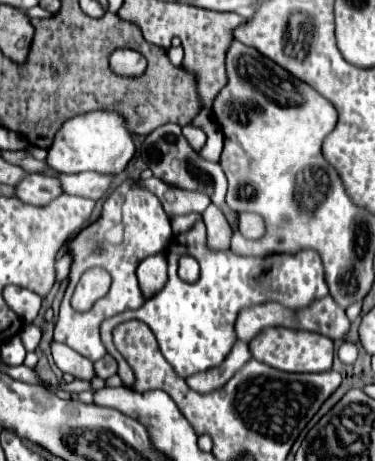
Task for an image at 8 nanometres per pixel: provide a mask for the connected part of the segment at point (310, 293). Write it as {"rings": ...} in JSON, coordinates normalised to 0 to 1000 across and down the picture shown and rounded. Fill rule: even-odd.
{"rings":[[[531,484],[520,497],[488,505],[488,514],[461,514],[445,544],[451,597],[445,614],[429,631],[387,653],[387,662],[365,675],[328,675],[269,705],[269,735],[291,770],[301,770],[317,787],[317,818],[328,822],[333,839],[360,835],[360,809],[328,779],[328,770],[301,753],[301,714],[317,701],[365,692],[397,705],[413,722],[424,757],[461,805],[499,822],[520,809],[541,809],[557,800],[584,796],[605,770],[616,766],[621,748],[632,744],[627,696],[643,670],[696,662],[696,657],[744,657],[776,675],[803,675],[877,640],[872,610],[861,605],[861,570],[851,549],[835,540],[803,540],[787,553],[739,549],[723,557],[637,557],[605,544],[568,544],[547,518],[547,488]],[[477,553],[515,553],[536,575],[536,601],[525,614],[493,614],[472,597],[472,557]]]}

